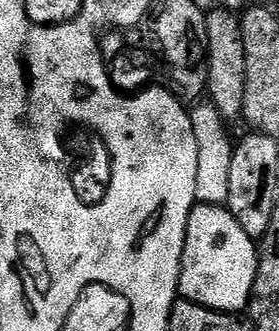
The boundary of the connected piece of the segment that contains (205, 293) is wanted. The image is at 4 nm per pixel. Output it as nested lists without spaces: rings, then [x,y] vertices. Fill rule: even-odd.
[[[197,204],[193,207],[185,232],[183,267],[179,277],[179,293],[186,301],[196,302],[210,310],[224,310],[227,314],[246,311],[247,301],[250,300],[253,292],[258,267],[259,252],[256,239],[247,235],[245,228],[241,228],[241,224],[237,224],[237,220],[226,205]]]

